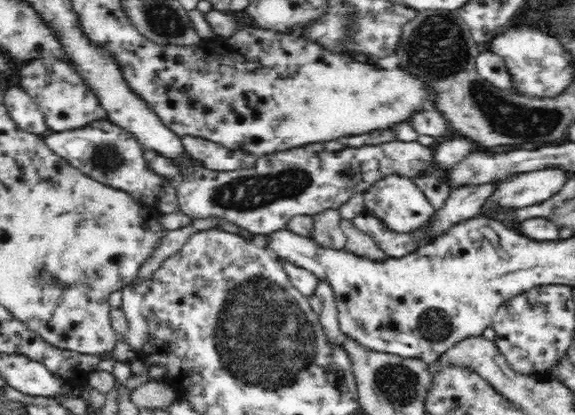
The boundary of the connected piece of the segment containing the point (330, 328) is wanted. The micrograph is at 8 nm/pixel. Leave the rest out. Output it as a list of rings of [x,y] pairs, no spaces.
[[[322,280],[308,295],[308,302],[315,312],[321,329],[332,347],[337,347],[342,341],[341,328],[338,324],[338,309],[334,298],[334,292],[330,286]]]

